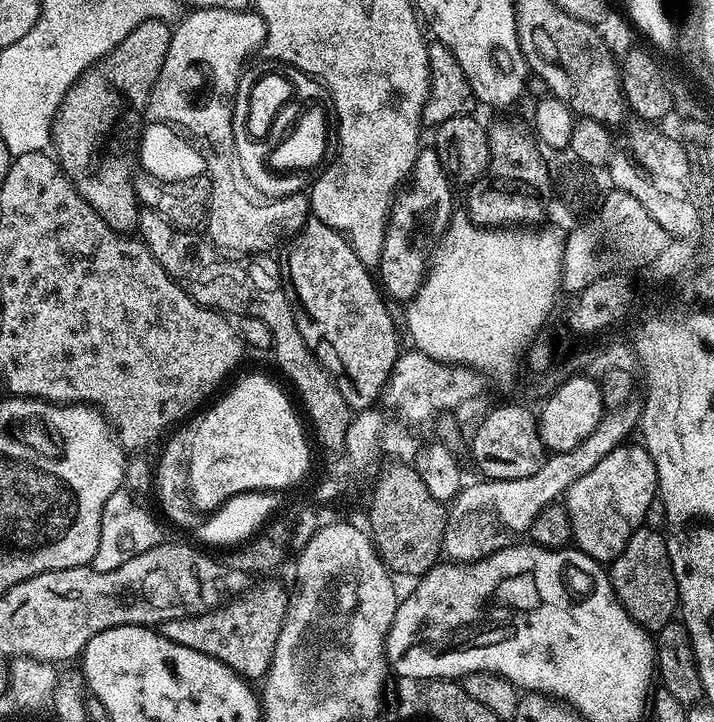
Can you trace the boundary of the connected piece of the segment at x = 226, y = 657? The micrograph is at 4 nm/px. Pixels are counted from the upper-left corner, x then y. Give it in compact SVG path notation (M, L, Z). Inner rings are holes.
M272 578L261 579L264 581L253 588L245 587L235 598L221 603L211 612L187 616L185 620L166 620L159 625L158 631L170 638L170 642L178 642L178 646L190 646L190 650L198 650L198 654L206 654L222 662L249 682L263 681L268 674L290 599L289 589L287 592L278 581L268 579Z

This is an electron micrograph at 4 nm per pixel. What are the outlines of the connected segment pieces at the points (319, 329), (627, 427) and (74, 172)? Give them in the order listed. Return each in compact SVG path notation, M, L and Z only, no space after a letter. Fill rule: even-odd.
M308 219L288 246L286 287L298 330L302 330L306 346L314 353L316 361L328 371L342 398L346 398L349 408L368 410L375 400L379 401L384 396L388 380L392 376L392 367L402 352L402 347L396 341L396 324L384 305L385 297L373 273L362 266L362 262L358 262L358 254L354 254L344 235L326 226L326 222Z
M636 398L628 400L620 408L605 411L598 426L594 426L594 430L590 433L590 438L578 442L578 446L574 446L574 450L551 453L538 470L538 474L530 474L530 478L518 478L517 480L489 480L484 478L479 481L481 484L469 483L461 488L447 509L448 525L444 535L443 555L452 562L471 562L481 560L483 556L489 556L492 552L498 551L499 548L506 548L517 543L518 538L527 533L534 518L538 518L538 514L548 504L557 503L567 493L568 488L574 486L574 482L578 482L578 478L582 478L582 474L590 474L590 470L594 470L594 466L598 466L598 462L602 462L602 458L606 458L606 454L610 454L610 450L620 447L631 437L628 436L631 432L635 433L639 429L640 416L643 412L643 403Z
M150 20L146 22L142 22L136 29L130 31L130 34L127 34L126 38L122 40L122 42L118 43L112 50L105 54L105 56L101 57L100 60L96 61L96 63L92 63L89 65L87 69L75 81L73 81L72 85L69 86L69 89L66 90L65 96L61 100L61 104L58 106L56 110L56 115L52 118L52 131L51 131L51 147L53 149L56 148L56 152L54 151L55 159L58 161L60 168L66 174L66 178L70 183L74 185L74 187L78 190L78 194L86 203L90 205L93 210L99 216L106 221L107 224L111 226L111 228L121 234L132 234L137 231L137 224L140 218L140 211L142 209L142 204L136 201L136 188L132 185L132 180L128 177L128 172L124 168L116 168L116 164L112 160L116 160L120 156L120 140L116 137L116 131L119 130L120 127L124 124L124 119L127 116L132 116L136 111L143 109L148 102L148 96L152 92L152 87L154 86L154 82L158 78L158 74L162 70L162 62L166 62L166 50L170 46L170 38L172 37L172 28L169 27L167 23L164 23L161 20Z

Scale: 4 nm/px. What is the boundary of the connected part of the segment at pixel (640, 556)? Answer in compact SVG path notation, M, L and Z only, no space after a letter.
M647 526L637 528L630 542L626 542L626 550L622 550L622 554L612 561L610 579L614 594L618 602L622 602L626 614L630 614L630 618L634 618L634 622L642 625L647 632L655 634L673 623L680 595L663 531Z

